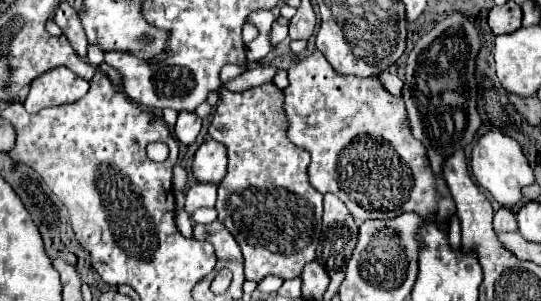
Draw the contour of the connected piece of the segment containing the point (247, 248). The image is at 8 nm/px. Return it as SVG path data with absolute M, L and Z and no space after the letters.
M268 82L268 84L262 84L262 86L256 86L256 88L250 88L246 92L230 92L230 90L220 90L218 92L220 100L216 104L216 110L214 110L214 116L212 116L212 122L210 122L210 128L208 128L208 136L220 144L226 146L228 150L228 174L226 178L220 182L218 186L218 202L216 202L216 210L218 210L218 220L230 230L230 234L236 238L236 242L240 244L242 248L242 254L244 254L244 276L246 280L252 280L252 282L262 282L264 276L270 276L270 274L276 274L284 280L288 278L296 278L300 276L304 264L312 262L314 260L314 250L316 250L316 244L318 244L318 238L320 238L320 230L322 230L322 194L318 190L314 190L314 186L310 186L308 182L308 164L310 164L310 156L306 150L294 146L288 142L286 138L286 120L284 120L284 94L282 90Z

